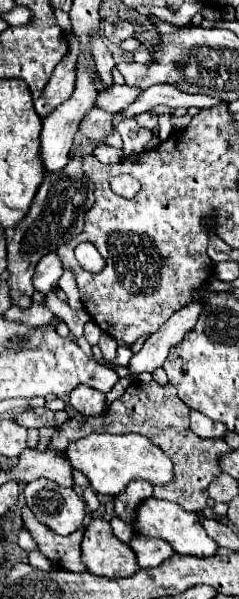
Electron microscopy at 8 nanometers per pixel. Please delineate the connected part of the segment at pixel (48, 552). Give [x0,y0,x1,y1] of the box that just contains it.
[21,507,85,571]

